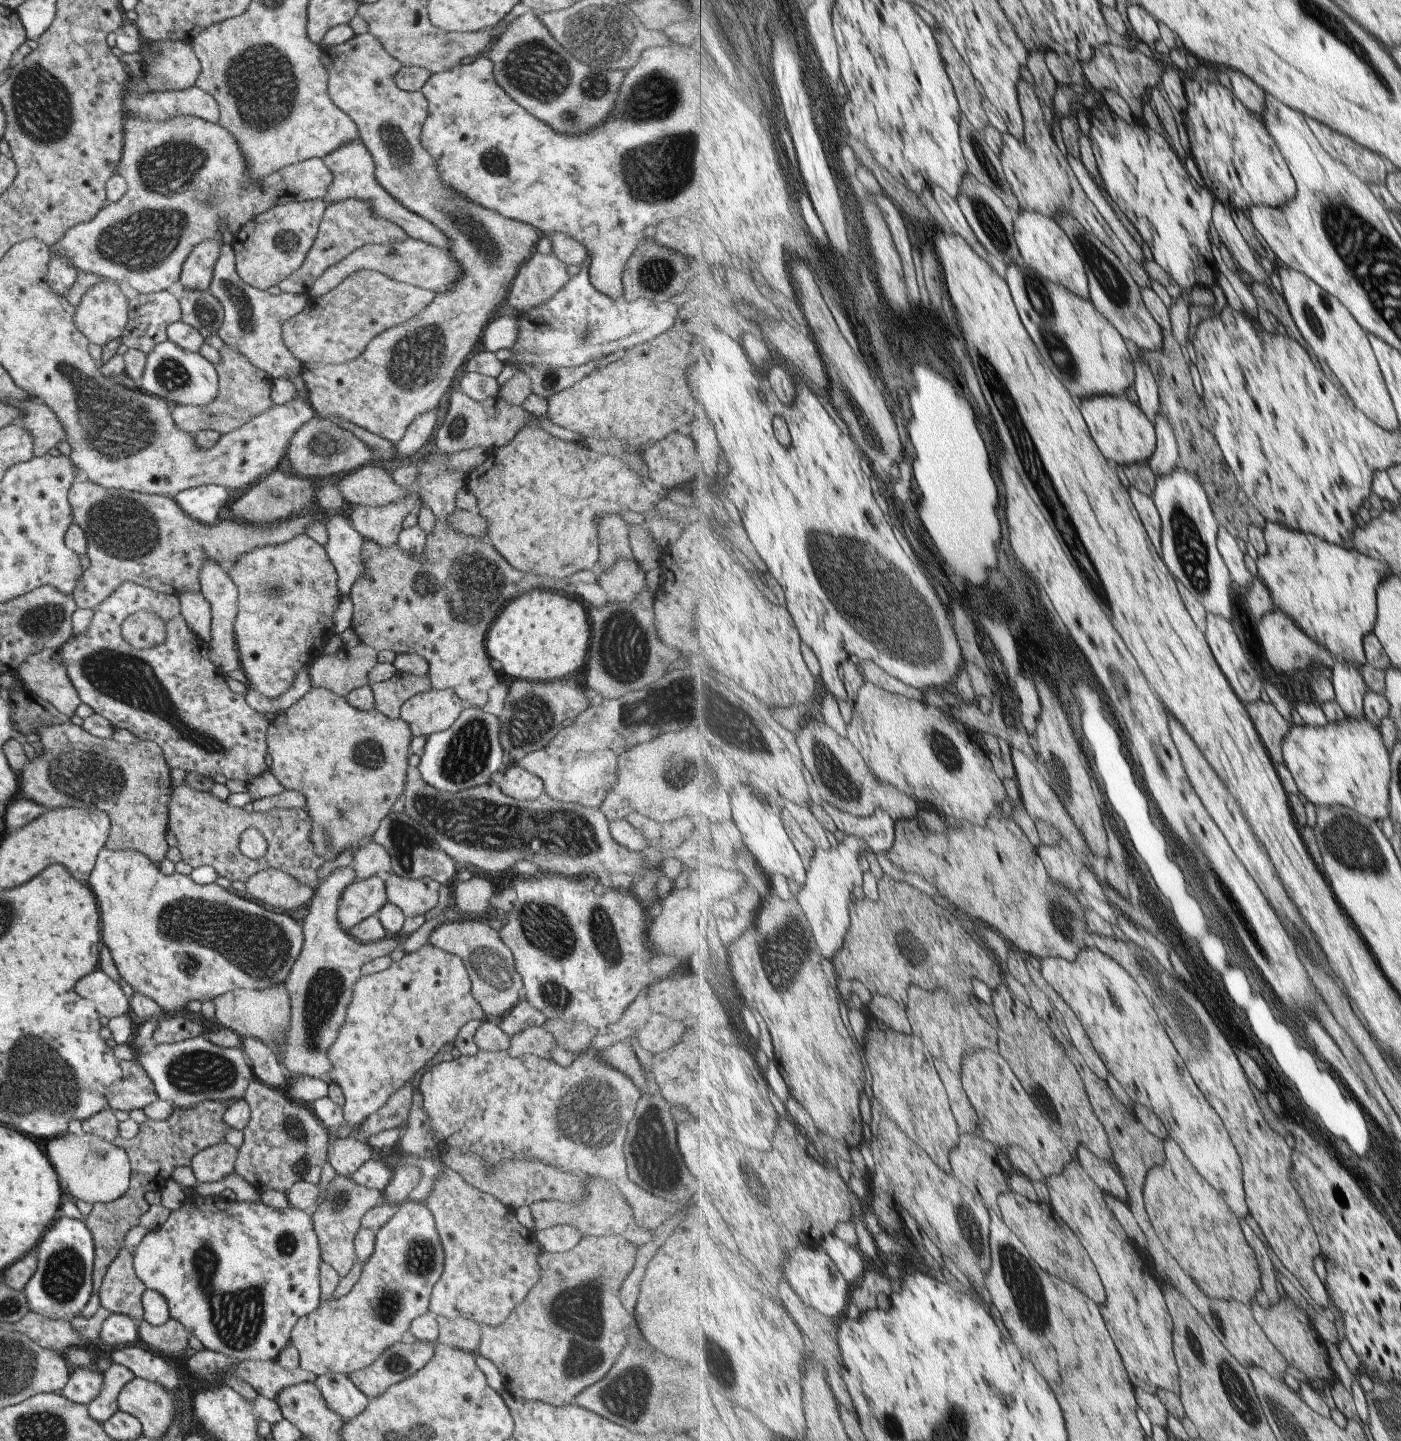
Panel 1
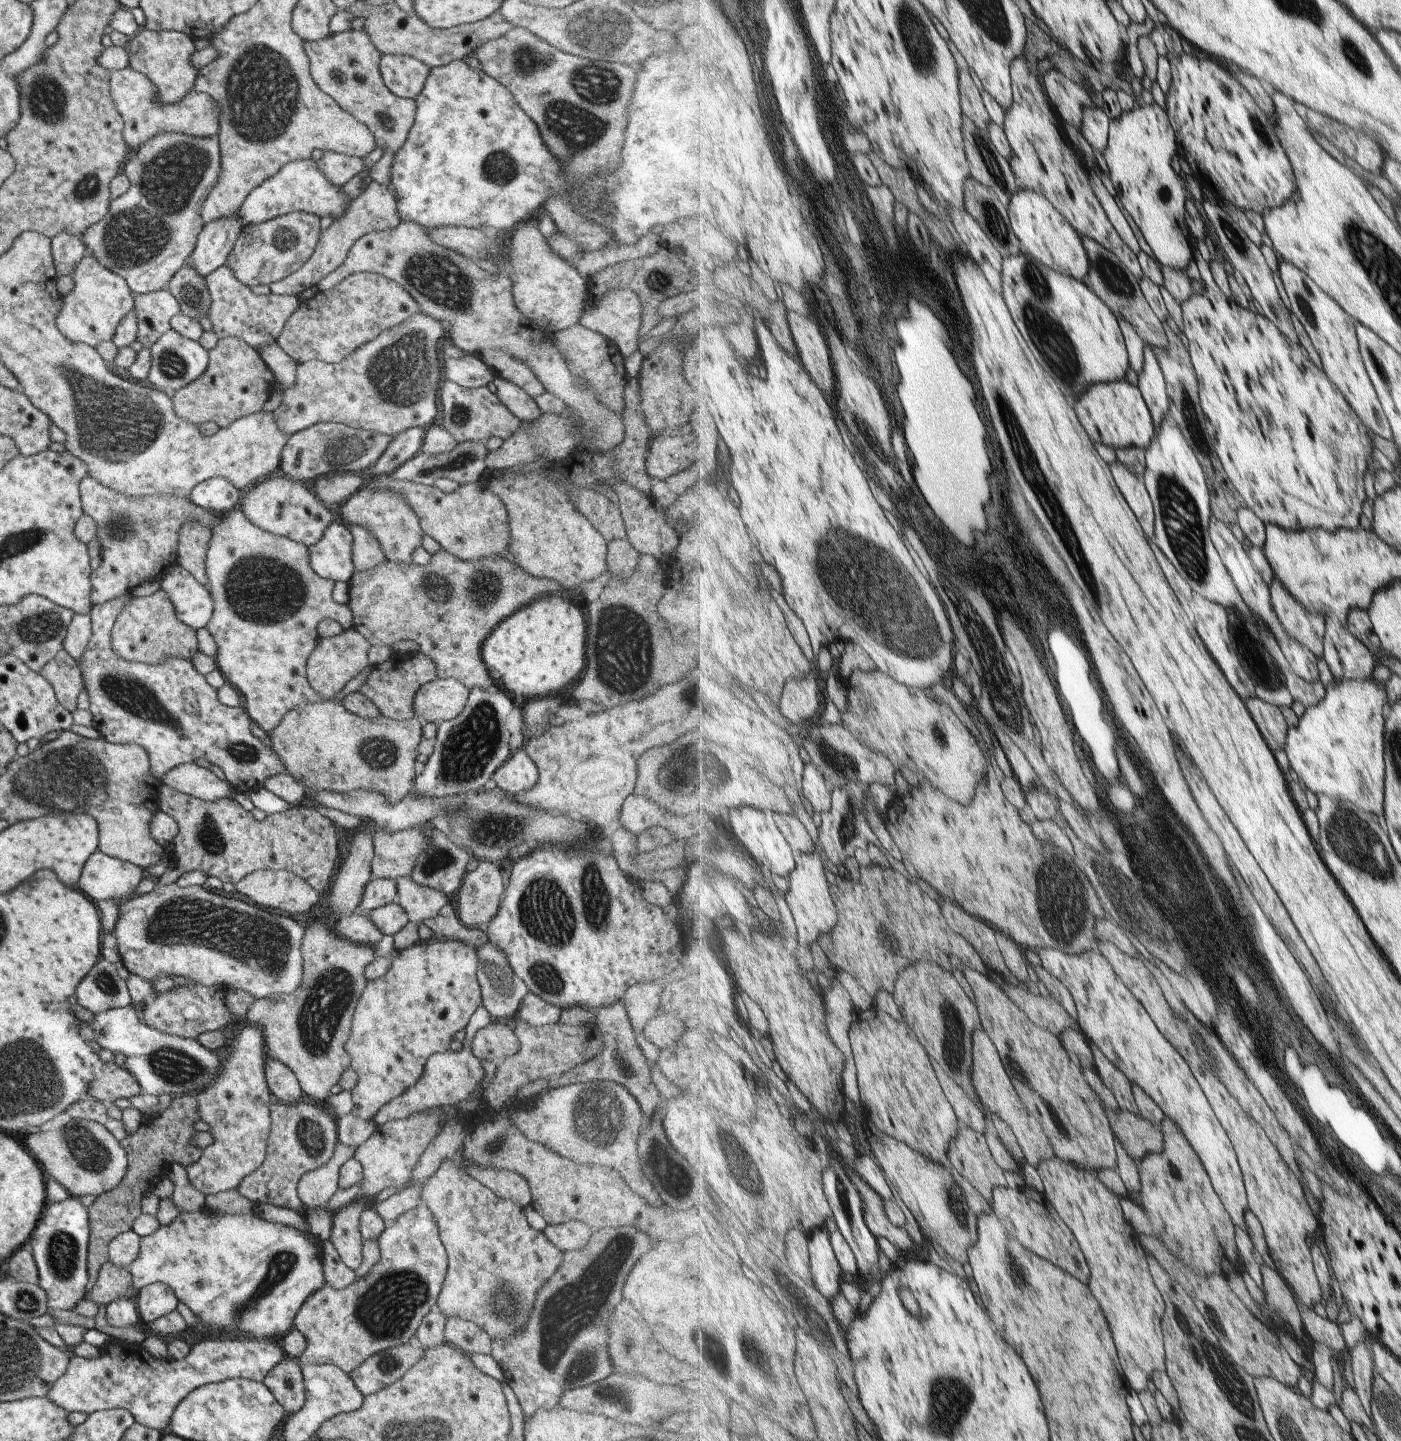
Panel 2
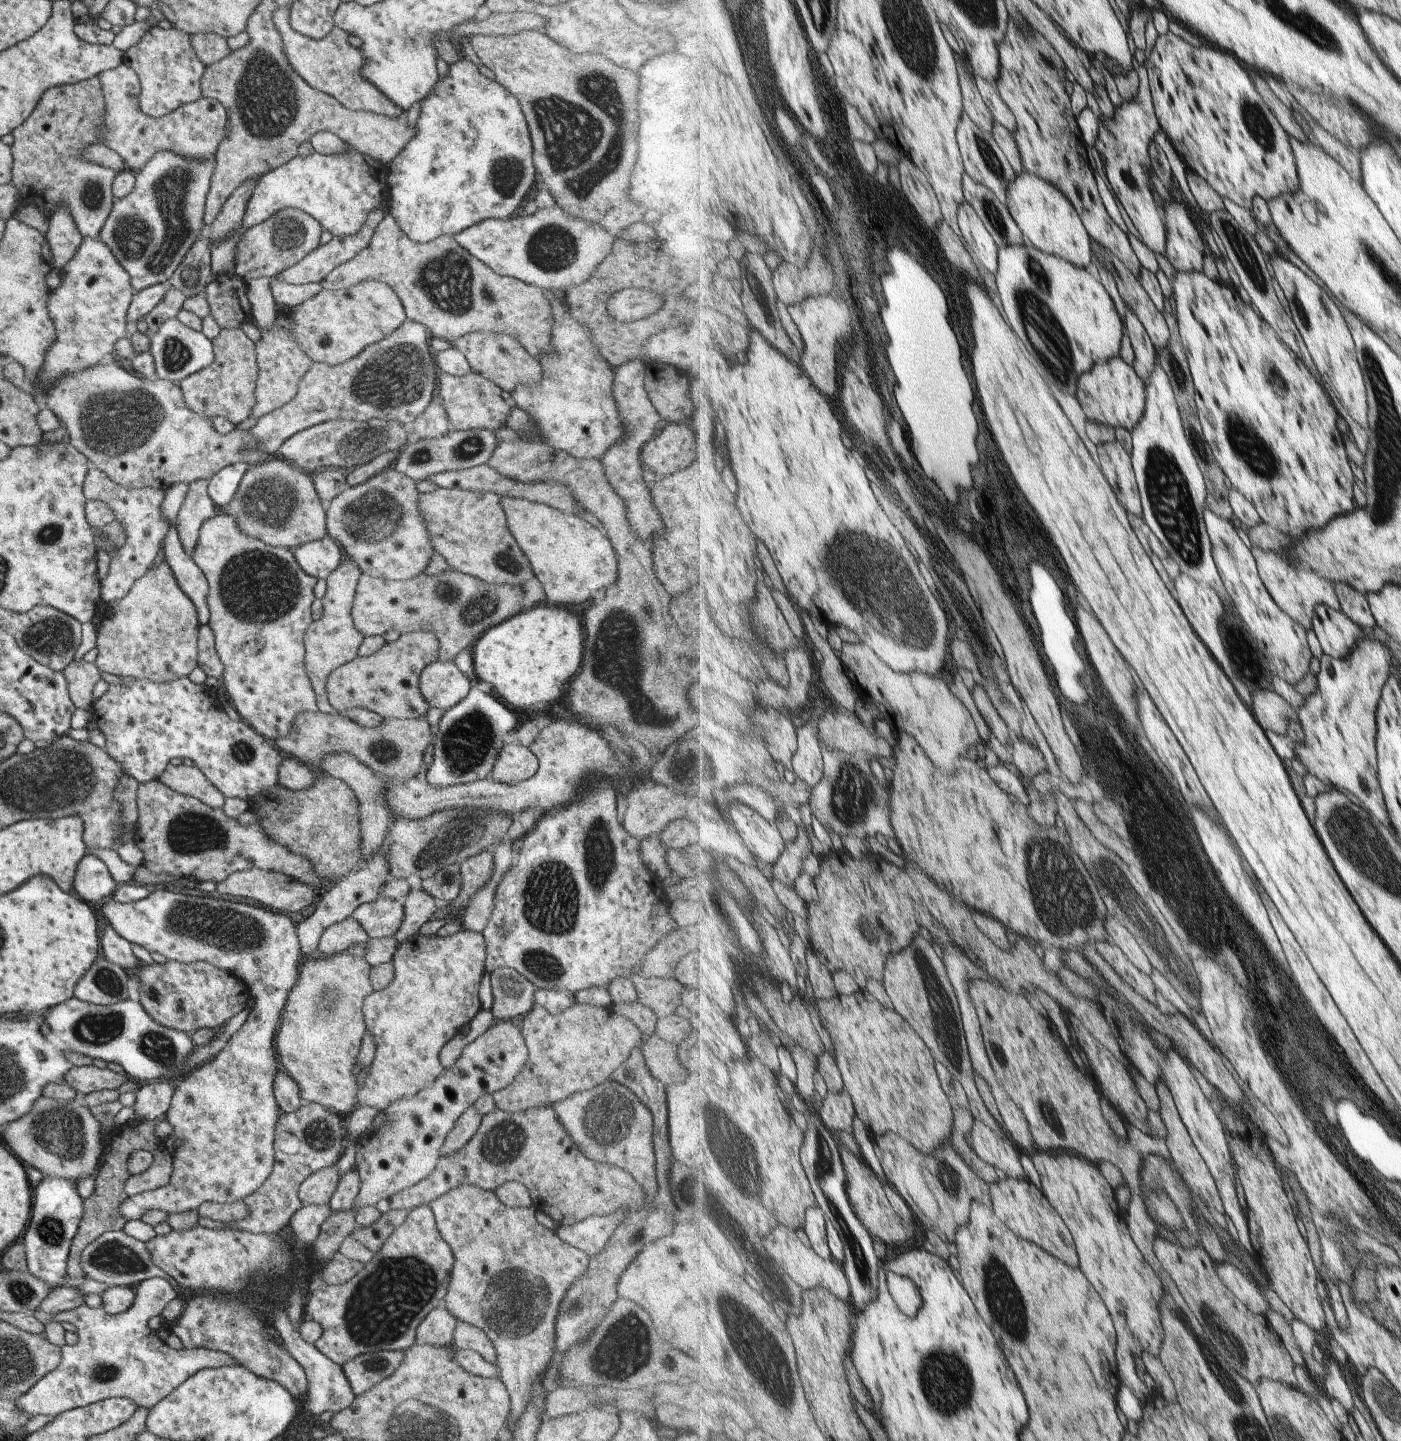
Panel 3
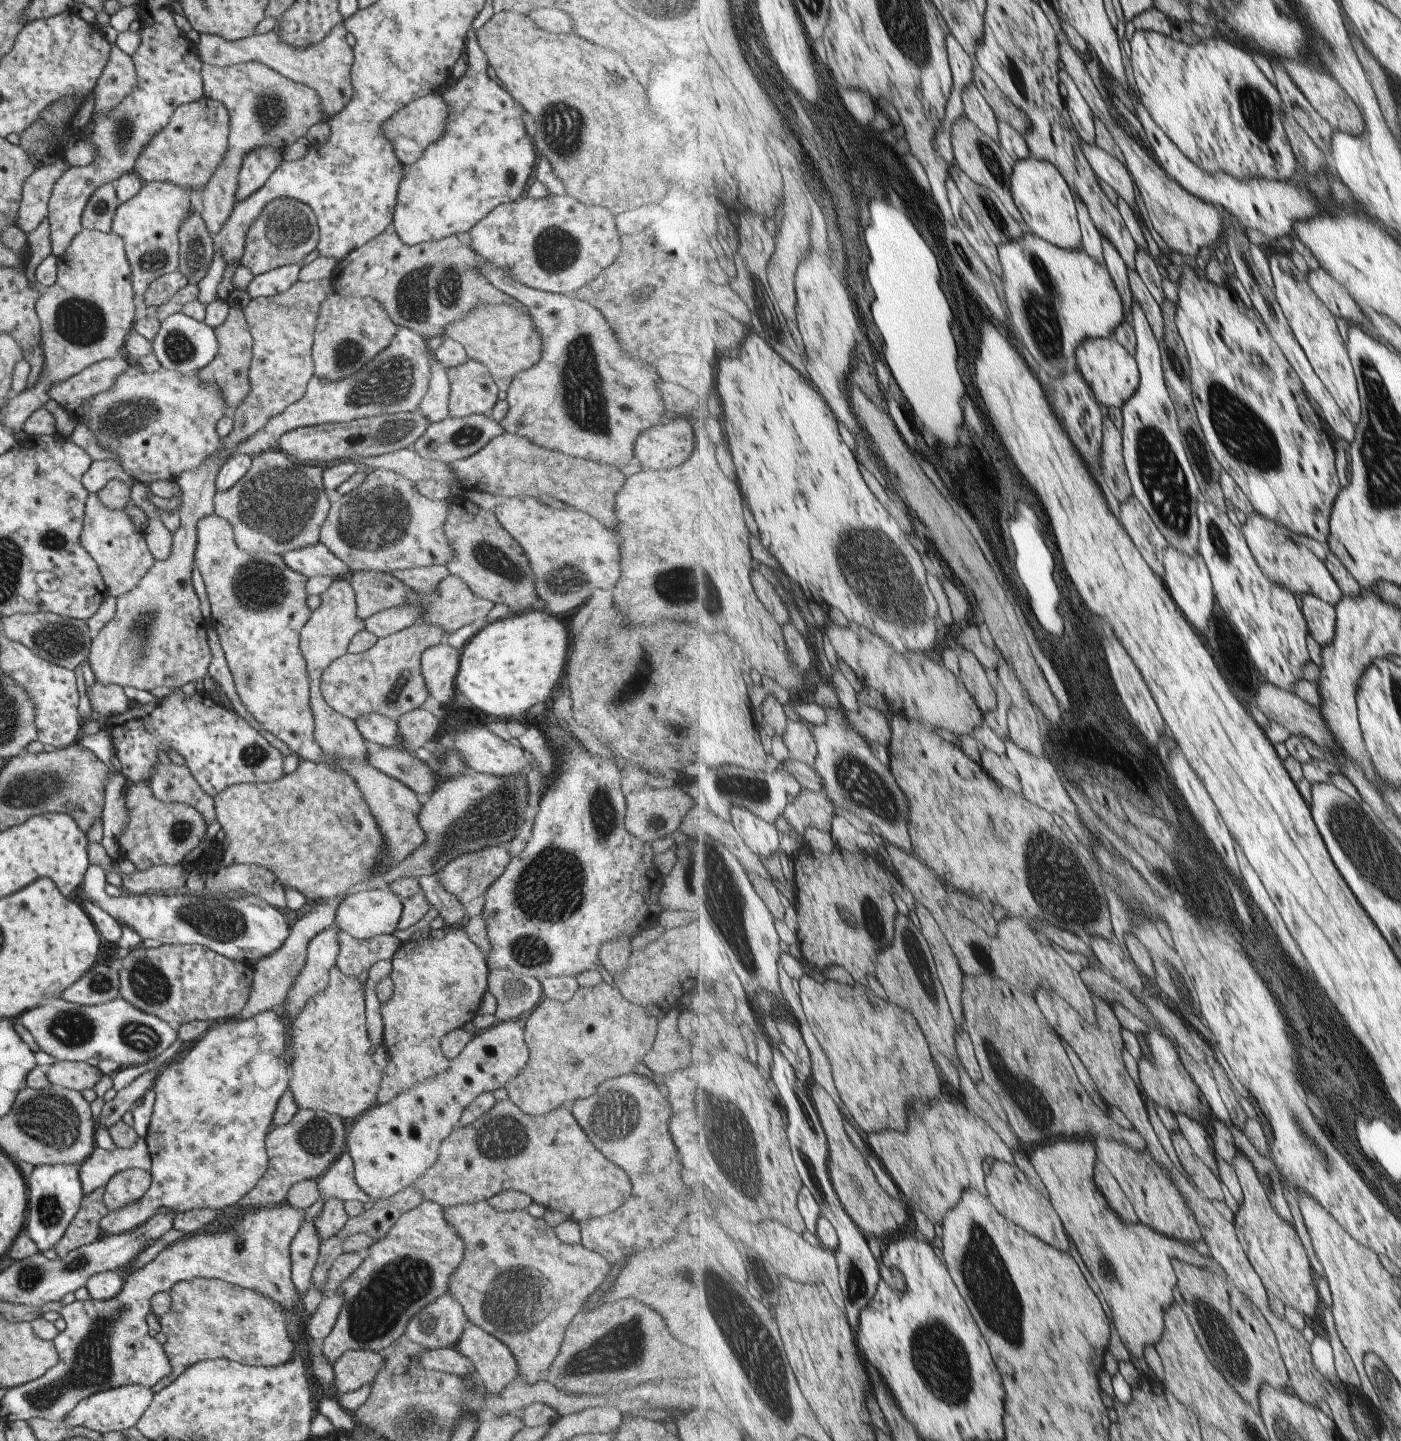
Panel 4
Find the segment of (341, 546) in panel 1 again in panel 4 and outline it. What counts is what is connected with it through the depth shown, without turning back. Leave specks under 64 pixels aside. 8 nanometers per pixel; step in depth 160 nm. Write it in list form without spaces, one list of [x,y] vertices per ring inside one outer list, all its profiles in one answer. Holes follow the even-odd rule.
[[[319,541],[315,544],[284,552],[282,559],[291,570],[307,578],[315,575],[325,575],[336,579],[341,574],[341,568],[348,569],[348,566],[345,566],[338,556],[335,556]]]

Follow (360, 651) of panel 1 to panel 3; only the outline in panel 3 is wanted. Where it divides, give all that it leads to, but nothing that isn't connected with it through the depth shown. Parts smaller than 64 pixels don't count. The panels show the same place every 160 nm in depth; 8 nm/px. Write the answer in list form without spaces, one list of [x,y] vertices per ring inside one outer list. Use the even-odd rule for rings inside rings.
[[[353,559],[340,561],[337,568],[324,580],[326,591],[320,598],[322,602],[320,619],[312,621],[304,632],[304,669],[314,690],[317,708],[324,713],[335,713],[326,695],[327,677],[331,671],[349,663],[358,656],[357,649],[364,639],[364,636],[355,630],[350,615],[356,584],[361,573],[358,564]]]

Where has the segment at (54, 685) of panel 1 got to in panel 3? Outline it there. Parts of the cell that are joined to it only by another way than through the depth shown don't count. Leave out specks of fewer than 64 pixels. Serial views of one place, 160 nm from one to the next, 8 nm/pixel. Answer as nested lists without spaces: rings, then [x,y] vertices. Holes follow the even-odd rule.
[[[69,661],[60,671],[66,680],[66,689],[74,708],[91,710],[91,689],[100,679],[100,670],[93,664],[83,661]]]

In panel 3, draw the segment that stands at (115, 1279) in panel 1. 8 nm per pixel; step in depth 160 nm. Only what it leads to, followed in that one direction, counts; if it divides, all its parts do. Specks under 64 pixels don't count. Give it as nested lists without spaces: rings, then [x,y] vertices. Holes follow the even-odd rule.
[[[73,1286],[55,1287],[50,1289],[48,1295],[41,1301],[41,1304],[34,1310],[32,1315],[41,1322],[51,1322],[55,1313],[68,1311],[83,1305],[85,1295]]]

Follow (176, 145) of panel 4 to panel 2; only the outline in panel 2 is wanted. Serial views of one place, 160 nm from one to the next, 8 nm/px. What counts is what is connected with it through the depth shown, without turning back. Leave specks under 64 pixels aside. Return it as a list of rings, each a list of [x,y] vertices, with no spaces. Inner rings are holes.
[[[129,66],[110,71],[108,89],[113,104],[122,118],[122,137],[129,152],[133,152],[141,143],[157,133],[176,132],[194,137],[217,134],[220,108],[208,94],[191,89],[177,102],[164,105],[154,97],[156,90],[152,82]]]

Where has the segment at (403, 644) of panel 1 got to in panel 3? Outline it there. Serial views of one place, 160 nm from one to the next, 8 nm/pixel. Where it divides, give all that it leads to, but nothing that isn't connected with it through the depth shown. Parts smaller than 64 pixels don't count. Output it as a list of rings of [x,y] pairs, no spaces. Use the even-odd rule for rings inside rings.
[[[451,568],[434,575],[419,573],[417,576],[404,581],[372,577],[361,573],[356,584],[350,615],[355,630],[364,637],[375,635],[381,637],[389,631],[396,631],[397,634],[417,631],[430,632],[435,635],[438,642],[439,662],[454,664],[454,658],[461,651],[467,649],[471,653],[471,646],[486,629],[517,614],[521,600],[523,600],[523,588],[519,585],[486,583],[481,579]]]

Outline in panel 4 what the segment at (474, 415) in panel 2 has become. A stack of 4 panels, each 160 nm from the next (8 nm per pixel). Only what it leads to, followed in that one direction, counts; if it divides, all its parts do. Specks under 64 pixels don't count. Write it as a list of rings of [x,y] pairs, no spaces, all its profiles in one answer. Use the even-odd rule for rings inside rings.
[[[467,359],[462,365],[445,371],[449,387],[449,416],[457,418],[491,412],[499,390],[483,364]]]

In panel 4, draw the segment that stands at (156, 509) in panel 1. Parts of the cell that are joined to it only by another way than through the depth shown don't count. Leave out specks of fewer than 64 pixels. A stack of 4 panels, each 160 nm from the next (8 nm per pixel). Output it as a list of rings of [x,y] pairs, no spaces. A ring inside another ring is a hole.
[[[113,459],[91,461],[80,481],[87,492],[96,493],[111,479],[119,479],[123,484],[129,485],[129,488],[133,484],[129,480],[129,476],[122,471],[122,468]]]

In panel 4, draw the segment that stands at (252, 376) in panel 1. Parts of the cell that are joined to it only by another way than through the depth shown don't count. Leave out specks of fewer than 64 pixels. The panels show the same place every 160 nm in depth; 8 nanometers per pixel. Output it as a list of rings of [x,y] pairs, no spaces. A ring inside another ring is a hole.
[[[229,306],[223,324],[214,328],[214,335],[218,342],[216,355],[209,364],[196,371],[196,377],[201,383],[204,385],[214,384],[218,388],[224,407],[231,406],[231,408],[236,408],[250,391],[248,370],[252,356],[250,351],[252,348],[252,338],[247,328],[246,320],[242,315],[242,309]]]

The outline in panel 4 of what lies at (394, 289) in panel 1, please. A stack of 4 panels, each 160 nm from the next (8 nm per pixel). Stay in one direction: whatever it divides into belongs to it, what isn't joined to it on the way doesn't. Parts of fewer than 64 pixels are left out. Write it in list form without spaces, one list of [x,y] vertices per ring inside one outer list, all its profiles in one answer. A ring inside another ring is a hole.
[[[335,292],[325,295],[314,324],[313,375],[334,381],[350,377],[387,347],[398,329],[383,305],[374,298],[355,298]]]

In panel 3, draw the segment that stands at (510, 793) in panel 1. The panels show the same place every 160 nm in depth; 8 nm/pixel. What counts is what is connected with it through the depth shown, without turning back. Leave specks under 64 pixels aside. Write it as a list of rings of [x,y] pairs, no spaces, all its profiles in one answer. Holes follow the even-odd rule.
[[[509,743],[501,747],[489,776],[498,783],[515,786],[533,776],[537,767],[538,760],[528,747]]]

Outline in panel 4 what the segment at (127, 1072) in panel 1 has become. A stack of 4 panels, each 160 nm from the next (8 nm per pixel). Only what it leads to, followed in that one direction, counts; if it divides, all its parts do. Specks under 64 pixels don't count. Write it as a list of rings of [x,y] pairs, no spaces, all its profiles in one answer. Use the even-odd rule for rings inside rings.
[[[55,1061],[46,1077],[51,1085],[77,1091],[92,1086],[103,1076],[97,1067],[92,1067],[83,1061]]]

